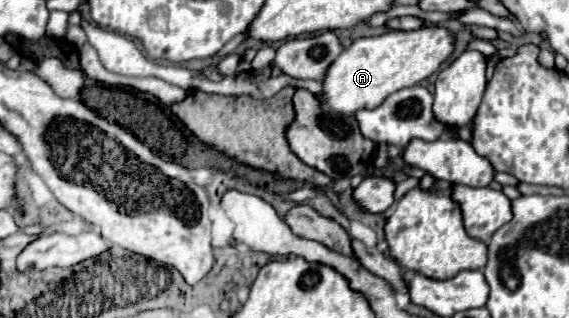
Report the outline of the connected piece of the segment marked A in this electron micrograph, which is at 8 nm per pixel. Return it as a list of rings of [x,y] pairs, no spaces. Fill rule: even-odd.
[[[419,28],[413,32],[387,32],[373,38],[359,38],[349,48],[345,48],[339,58],[329,66],[325,78],[323,78],[323,96],[325,102],[321,102],[321,108],[331,114],[355,114],[359,110],[371,110],[379,106],[389,94],[413,86],[427,76],[431,76],[439,66],[451,56],[453,52],[453,36],[445,28]]]

